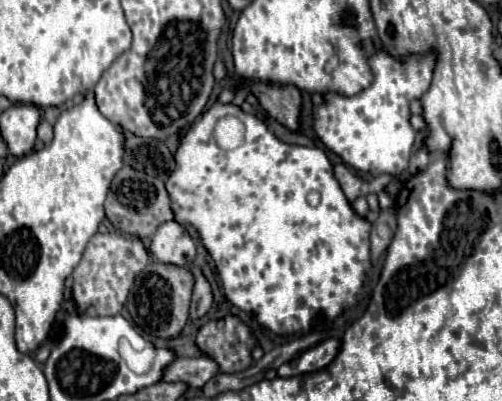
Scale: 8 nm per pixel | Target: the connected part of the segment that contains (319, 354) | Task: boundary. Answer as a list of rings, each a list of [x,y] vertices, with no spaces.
[[[326,338],[324,342],[300,352],[296,358],[292,358],[290,362],[282,364],[278,368],[278,376],[282,378],[290,378],[290,376],[298,376],[298,374],[308,374],[308,372],[316,372],[322,370],[324,366],[328,366],[336,354],[338,354],[338,340],[334,338]]]

